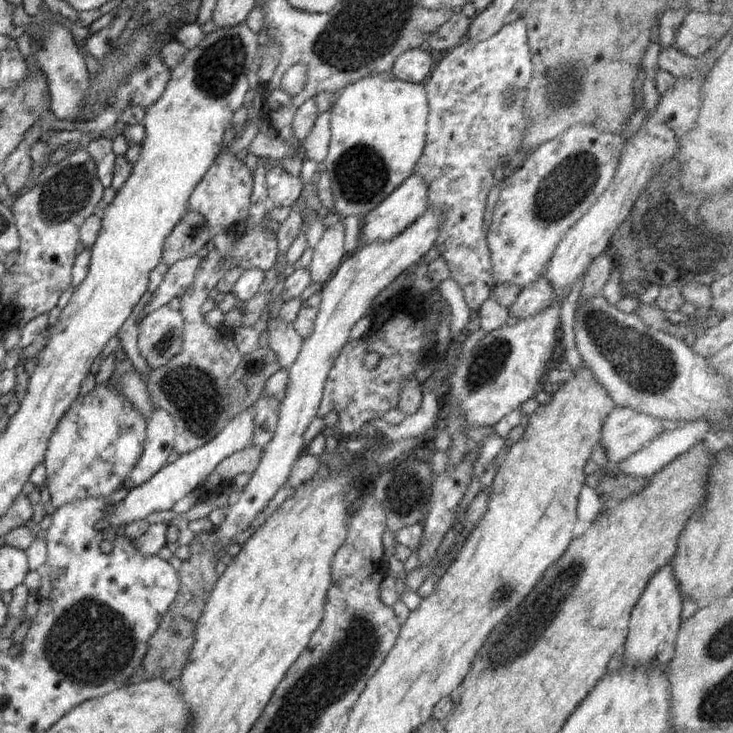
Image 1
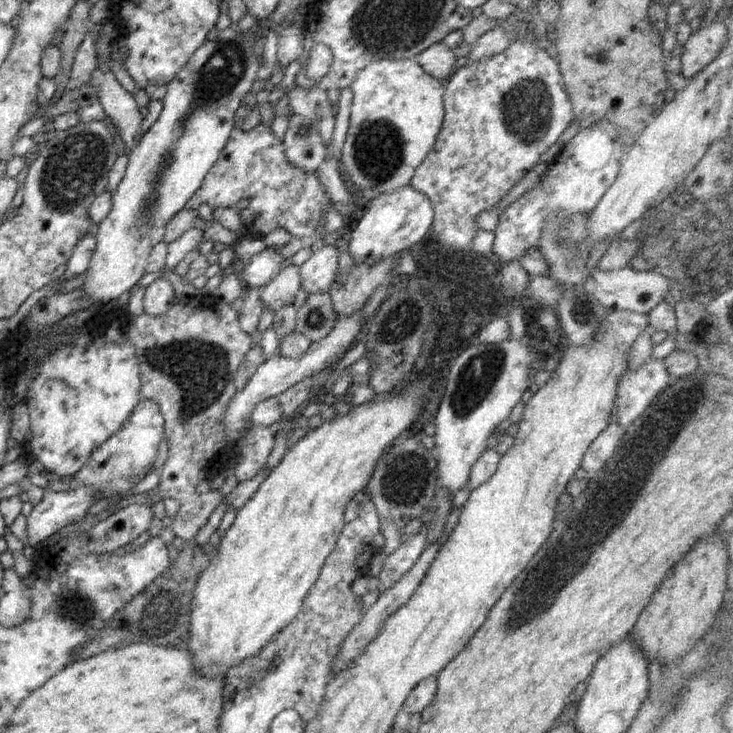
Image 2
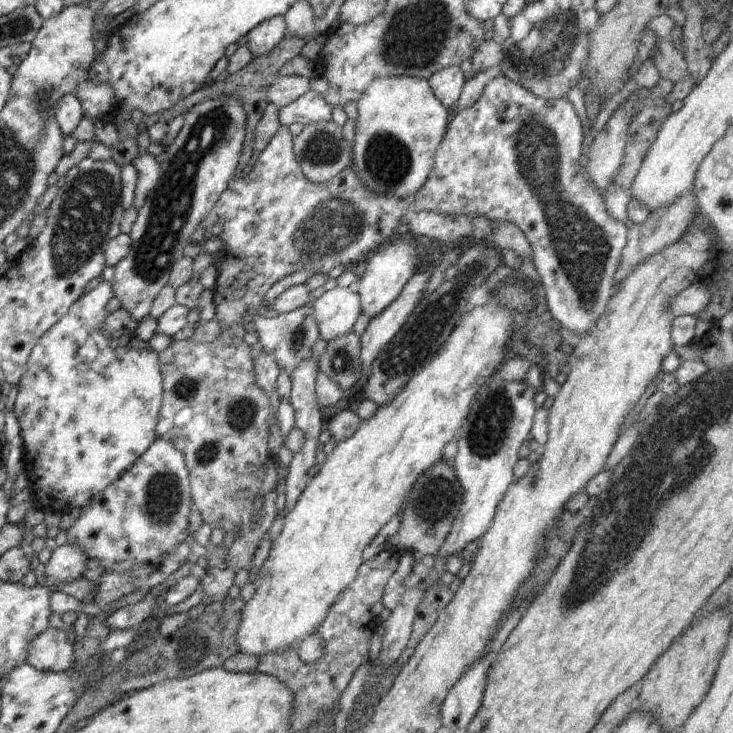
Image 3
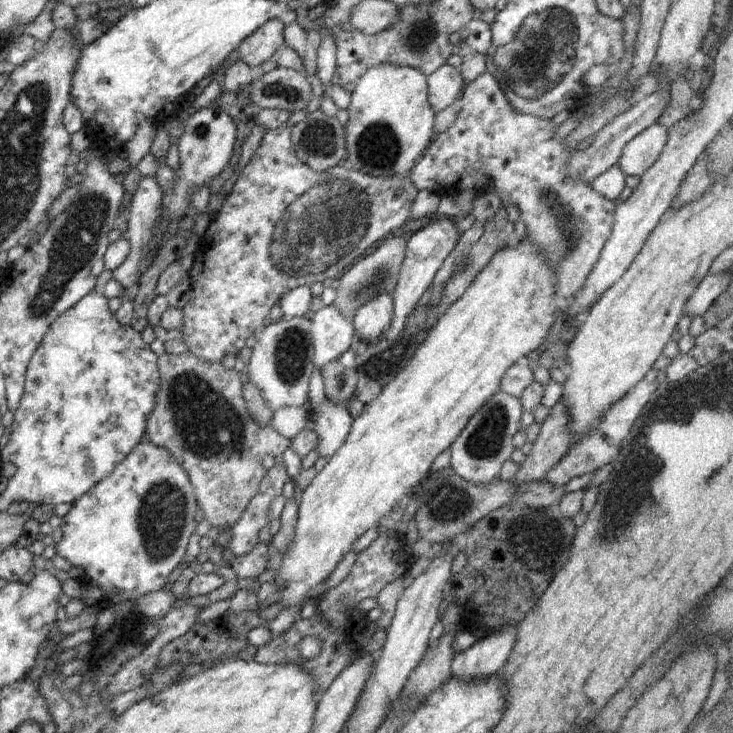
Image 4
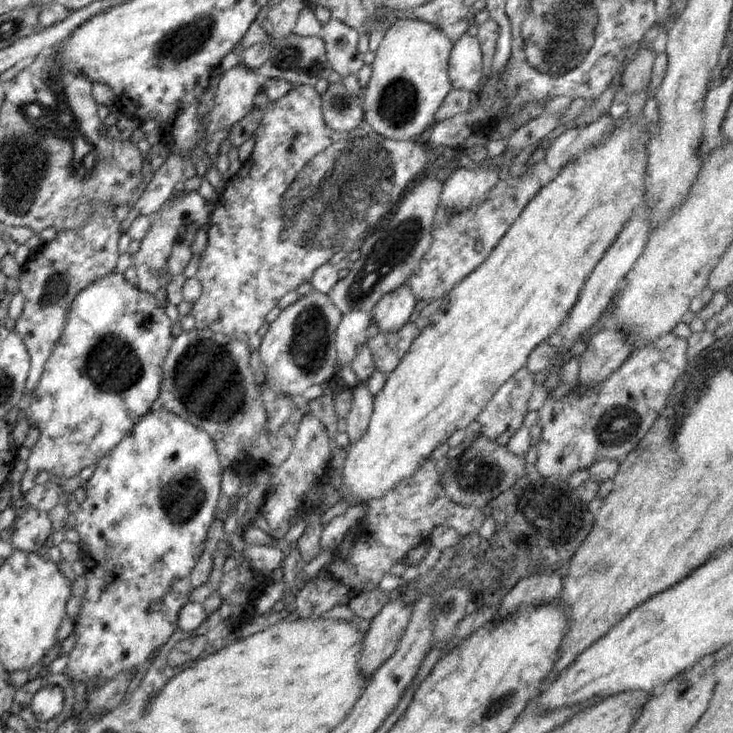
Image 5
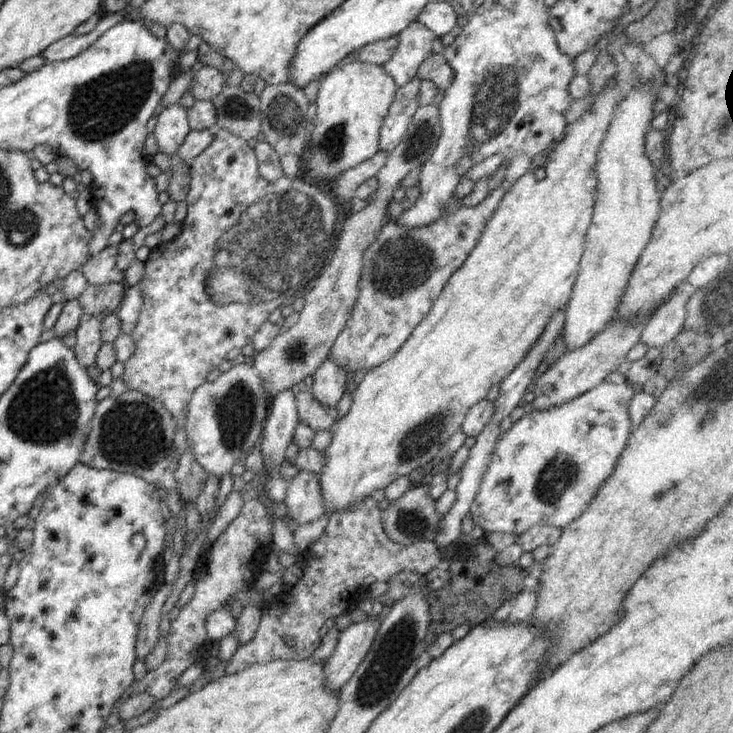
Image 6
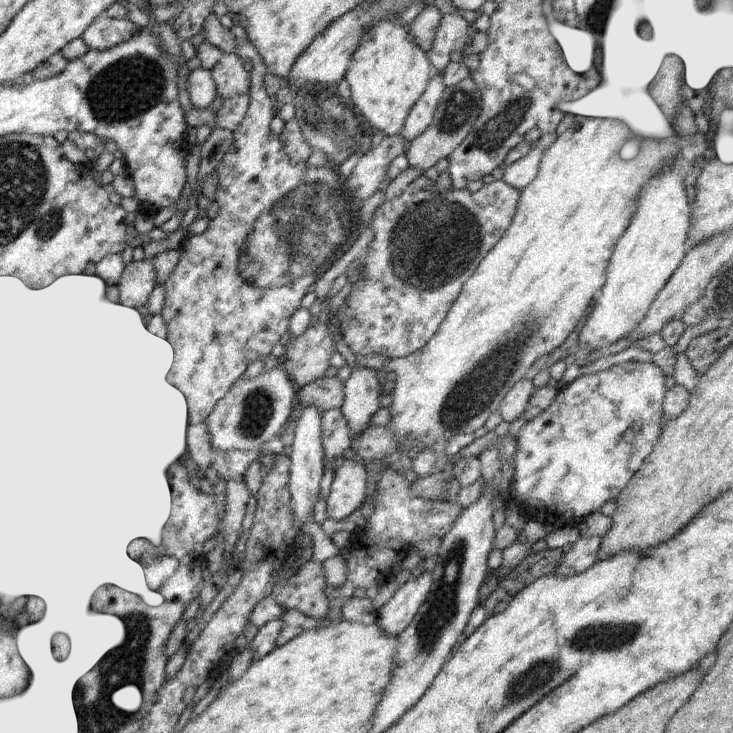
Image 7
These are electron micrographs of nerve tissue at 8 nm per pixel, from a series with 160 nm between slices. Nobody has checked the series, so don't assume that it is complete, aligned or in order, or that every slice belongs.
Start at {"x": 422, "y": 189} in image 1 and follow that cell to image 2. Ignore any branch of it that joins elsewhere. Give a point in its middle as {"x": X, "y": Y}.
{"x": 395, "y": 224}

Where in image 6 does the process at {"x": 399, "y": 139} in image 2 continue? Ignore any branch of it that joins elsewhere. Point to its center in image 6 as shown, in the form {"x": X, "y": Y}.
{"x": 352, "y": 102}

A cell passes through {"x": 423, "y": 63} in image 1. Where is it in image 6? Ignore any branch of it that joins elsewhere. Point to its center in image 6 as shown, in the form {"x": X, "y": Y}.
{"x": 405, "y": 103}

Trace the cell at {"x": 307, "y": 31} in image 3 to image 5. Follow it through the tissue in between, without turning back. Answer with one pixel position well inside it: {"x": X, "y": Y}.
{"x": 342, "y": 42}

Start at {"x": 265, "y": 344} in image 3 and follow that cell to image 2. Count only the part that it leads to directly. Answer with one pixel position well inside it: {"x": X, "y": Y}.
{"x": 278, "y": 295}

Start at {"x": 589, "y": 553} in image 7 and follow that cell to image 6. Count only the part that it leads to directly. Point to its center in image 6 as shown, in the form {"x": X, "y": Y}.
{"x": 521, "y": 609}

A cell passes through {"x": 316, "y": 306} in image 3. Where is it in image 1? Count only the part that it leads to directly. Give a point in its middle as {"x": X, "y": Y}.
{"x": 329, "y": 255}

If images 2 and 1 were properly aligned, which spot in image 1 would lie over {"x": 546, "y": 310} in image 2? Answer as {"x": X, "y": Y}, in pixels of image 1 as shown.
{"x": 542, "y": 305}

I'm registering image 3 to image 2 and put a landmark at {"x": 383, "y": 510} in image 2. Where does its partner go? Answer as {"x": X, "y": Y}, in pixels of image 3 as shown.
{"x": 410, "y": 534}

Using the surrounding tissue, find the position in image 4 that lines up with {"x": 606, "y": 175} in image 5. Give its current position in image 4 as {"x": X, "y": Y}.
{"x": 579, "y": 205}

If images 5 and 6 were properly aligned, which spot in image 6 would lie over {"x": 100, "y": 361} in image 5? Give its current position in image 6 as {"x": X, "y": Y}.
{"x": 40, "y": 414}

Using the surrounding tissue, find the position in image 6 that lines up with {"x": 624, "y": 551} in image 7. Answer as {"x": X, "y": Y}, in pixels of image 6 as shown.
{"x": 589, "y": 573}

